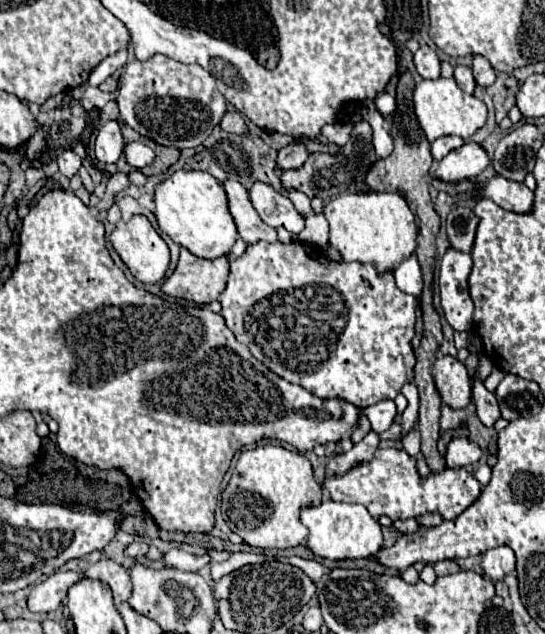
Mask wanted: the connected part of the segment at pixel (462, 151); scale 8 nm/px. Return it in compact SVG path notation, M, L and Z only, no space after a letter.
M466 142L438 162L434 176L446 182L460 182L466 178L476 178L488 164L490 158L482 144Z

